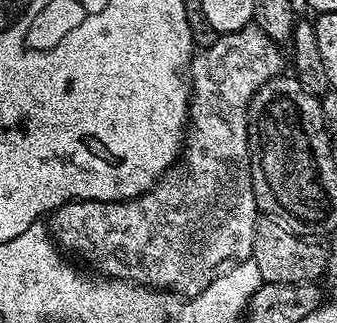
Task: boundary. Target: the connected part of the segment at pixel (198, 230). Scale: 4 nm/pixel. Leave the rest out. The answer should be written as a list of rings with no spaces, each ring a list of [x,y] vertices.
[[[249,24],[244,29],[238,29],[232,33],[224,33],[214,38],[216,41],[212,45],[207,45],[203,50],[196,52],[191,58],[189,66],[189,96],[191,98],[191,108],[189,110],[189,124],[185,134],[185,140],[181,150],[181,165],[185,168],[180,173],[171,171],[166,174],[164,180],[158,181],[148,193],[143,193],[140,197],[134,197],[128,201],[68,201],[62,205],[49,217],[49,232],[56,245],[63,250],[64,254],[78,259],[80,262],[91,261],[90,268],[106,275],[111,279],[122,279],[136,285],[149,285],[153,289],[170,291],[184,299],[197,296],[213,279],[219,276],[221,271],[226,271],[232,265],[238,265],[240,261],[246,261],[253,251],[253,231],[255,224],[260,219],[259,204],[253,191],[253,175],[251,174],[251,151],[247,148],[247,108],[253,99],[253,95],[260,89],[266,81],[280,76],[283,69],[283,53],[276,42],[269,39],[254,24]]]

